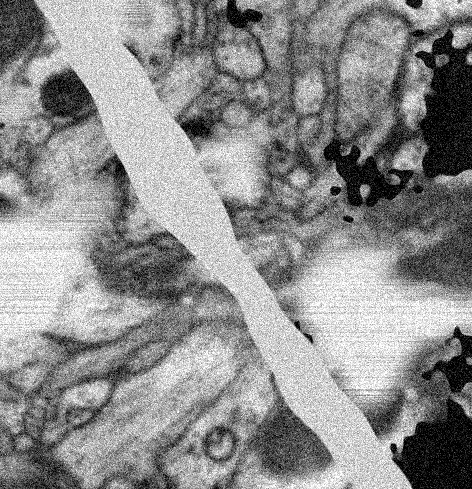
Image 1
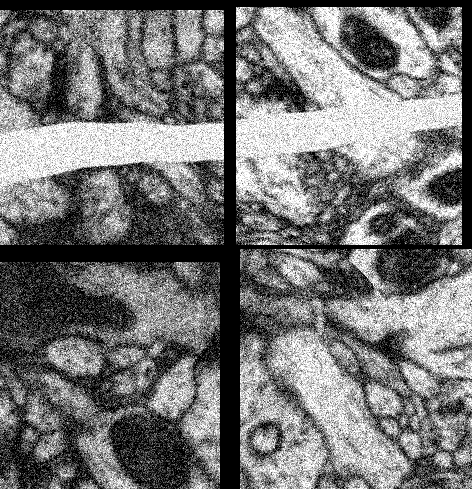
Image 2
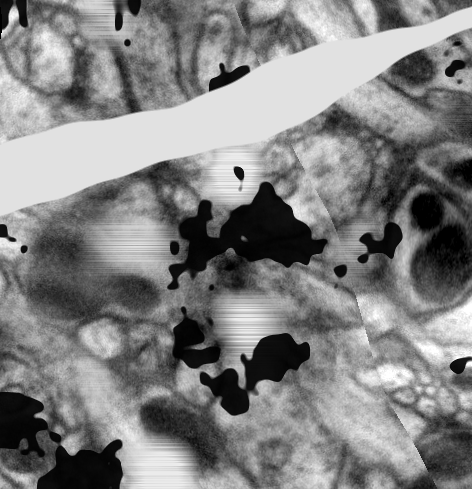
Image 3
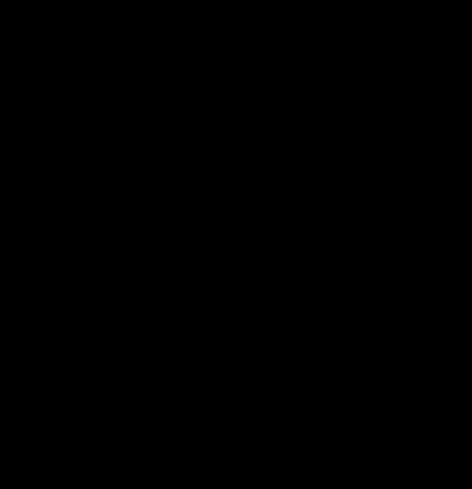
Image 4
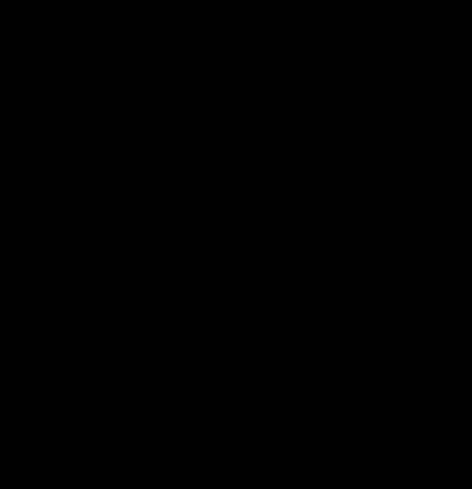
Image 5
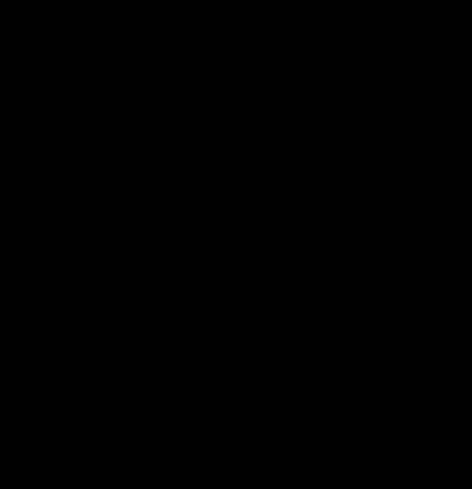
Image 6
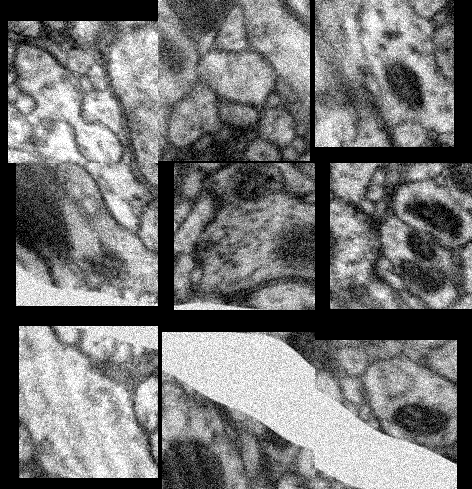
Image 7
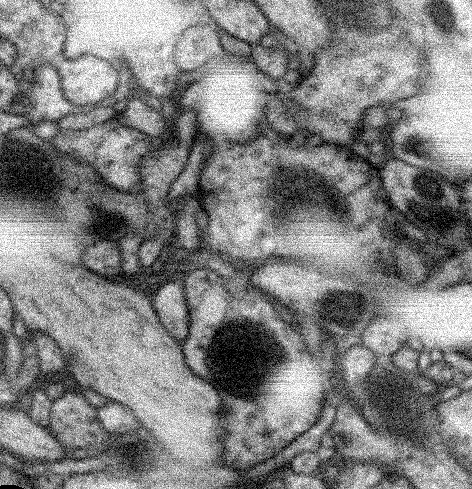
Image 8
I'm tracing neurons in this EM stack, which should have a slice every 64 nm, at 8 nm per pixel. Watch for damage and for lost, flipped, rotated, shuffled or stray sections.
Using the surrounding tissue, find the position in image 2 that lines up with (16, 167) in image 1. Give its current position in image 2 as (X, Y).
(447, 143)

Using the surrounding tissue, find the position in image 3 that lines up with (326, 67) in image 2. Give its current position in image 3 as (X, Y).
(376, 97)

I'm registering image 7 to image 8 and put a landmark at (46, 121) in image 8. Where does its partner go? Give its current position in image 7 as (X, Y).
(54, 161)

